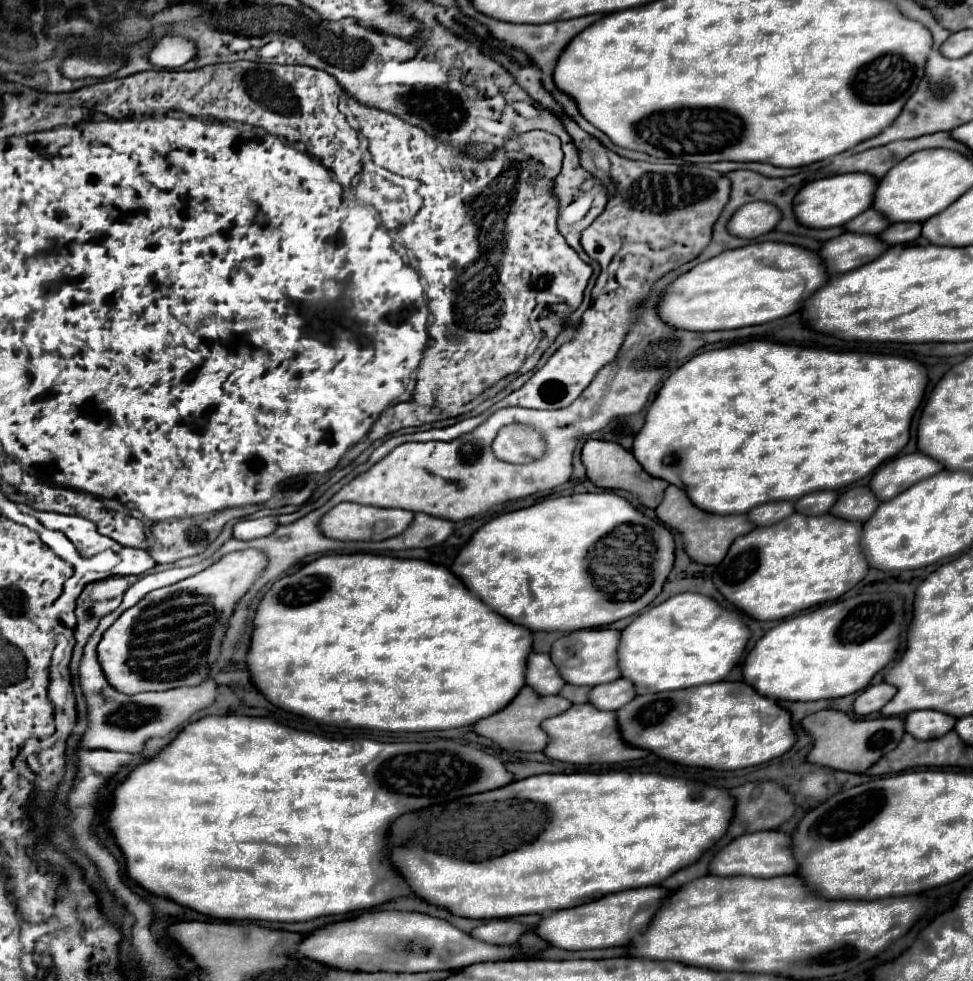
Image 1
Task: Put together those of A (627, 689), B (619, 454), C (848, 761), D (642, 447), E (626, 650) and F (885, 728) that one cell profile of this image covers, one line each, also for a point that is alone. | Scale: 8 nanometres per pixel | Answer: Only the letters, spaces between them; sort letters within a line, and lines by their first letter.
A
B
C F
D
E

